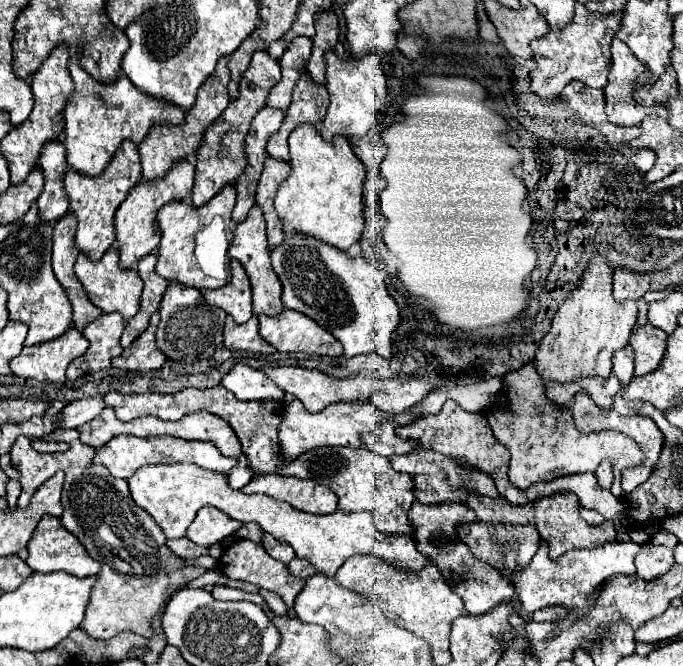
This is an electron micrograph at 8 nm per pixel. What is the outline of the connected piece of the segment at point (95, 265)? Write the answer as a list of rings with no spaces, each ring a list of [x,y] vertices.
[[[109,248],[99,260],[89,260],[83,252],[79,254],[75,262],[75,274],[85,286],[89,300],[105,314],[109,312],[119,312],[123,314],[125,320],[133,318],[139,308],[139,298],[143,292],[143,280],[135,270],[123,270],[119,266],[119,252],[115,248]]]

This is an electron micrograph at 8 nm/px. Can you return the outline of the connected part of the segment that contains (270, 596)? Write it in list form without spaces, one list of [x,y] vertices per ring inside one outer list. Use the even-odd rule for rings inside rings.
[[[263,589],[259,591],[259,594],[262,596],[265,602],[267,602],[267,605],[275,614],[278,616],[284,616],[287,614],[288,608],[280,596]]]

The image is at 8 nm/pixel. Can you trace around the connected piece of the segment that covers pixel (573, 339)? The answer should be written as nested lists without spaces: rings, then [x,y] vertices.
[[[595,254],[585,268],[579,284],[553,316],[551,330],[539,344],[535,368],[547,382],[571,382],[587,376],[609,376],[613,354],[627,344],[629,332],[637,324],[637,304],[633,300],[617,302],[611,292],[613,270],[601,254]]]

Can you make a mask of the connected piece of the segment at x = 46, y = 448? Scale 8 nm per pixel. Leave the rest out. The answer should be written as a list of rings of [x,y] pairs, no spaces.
[[[35,440],[33,448],[37,448],[39,452],[55,452],[55,450],[65,450],[67,444],[61,444],[61,442],[47,442],[47,440]]]

